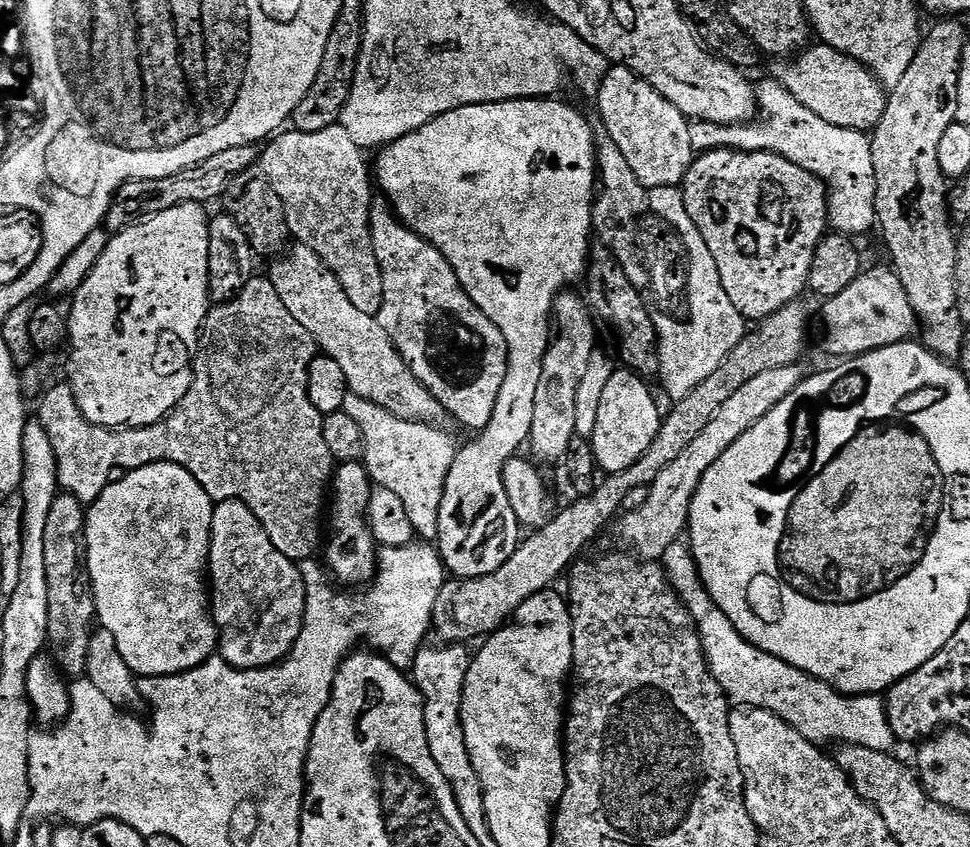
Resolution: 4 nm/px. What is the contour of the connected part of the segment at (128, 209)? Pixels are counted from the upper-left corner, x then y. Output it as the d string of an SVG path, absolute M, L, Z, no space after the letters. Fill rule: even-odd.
M257 145L234 146L234 150L222 150L222 154L214 154L214 158L206 158L206 162L198 162L194 166L184 168L178 174L170 174L166 178L142 178L128 180L112 196L108 213L104 216L103 227L115 234L132 224L139 224L153 214L162 214L162 210L170 210L183 204L211 205L211 200L219 201L228 183L238 174L253 167L258 160Z

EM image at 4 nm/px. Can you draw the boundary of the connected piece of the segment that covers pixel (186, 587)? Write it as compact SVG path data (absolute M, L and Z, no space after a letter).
M151 464L134 468L123 473L124 476L113 479L102 495L95 500L86 512L84 525L84 542L88 553L88 573L92 579L92 593L96 603L96 620L100 628L110 630L114 634L114 642L118 642L118 651L126 658L126 666L135 672L137 677L173 676L179 672L188 672L212 659L218 648L216 623L212 620L210 607L210 584L206 579L208 570L208 551L212 537L212 509L214 502L206 490L189 472L177 464Z

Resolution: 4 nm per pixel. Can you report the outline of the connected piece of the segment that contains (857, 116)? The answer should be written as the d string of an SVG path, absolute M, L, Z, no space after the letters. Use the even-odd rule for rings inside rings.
M813 43L799 54L773 64L776 64L770 71L773 80L831 125L871 133L878 126L888 105L886 89L880 79L862 62L834 50L829 44Z

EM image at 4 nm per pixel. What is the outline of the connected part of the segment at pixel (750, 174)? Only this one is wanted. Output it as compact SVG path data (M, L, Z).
M718 148L711 152L699 153L693 159L690 170L686 174L682 185L686 210L690 218L694 218L694 226L702 230L702 238L706 238L706 246L710 246L710 254L714 254L714 262L718 262L718 274L722 277L722 287L734 306L744 315L745 321L759 322L770 314L782 310L782 306L799 301L800 291L808 288L808 275L810 266L814 262L814 254L818 250L820 239L829 231L828 198L829 187L809 170L796 166L794 162L780 157L776 153L768 152L739 152L736 148Z

